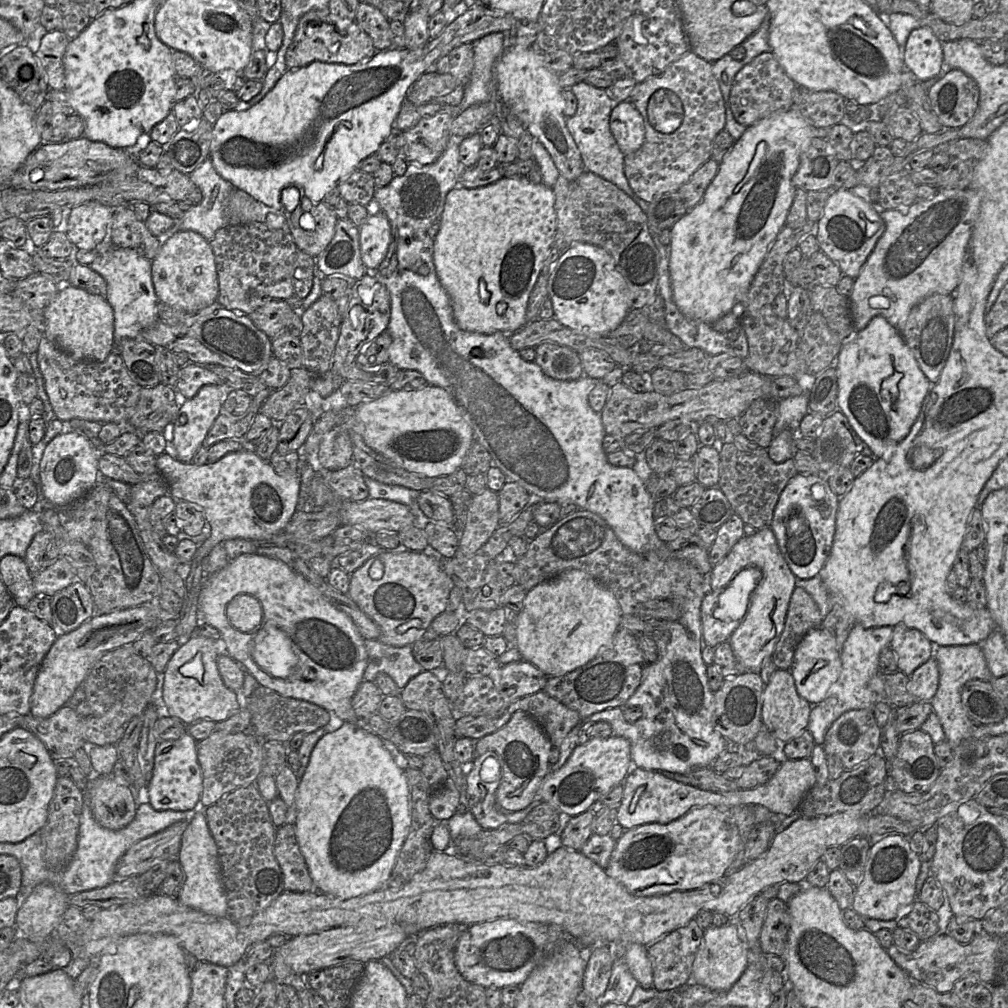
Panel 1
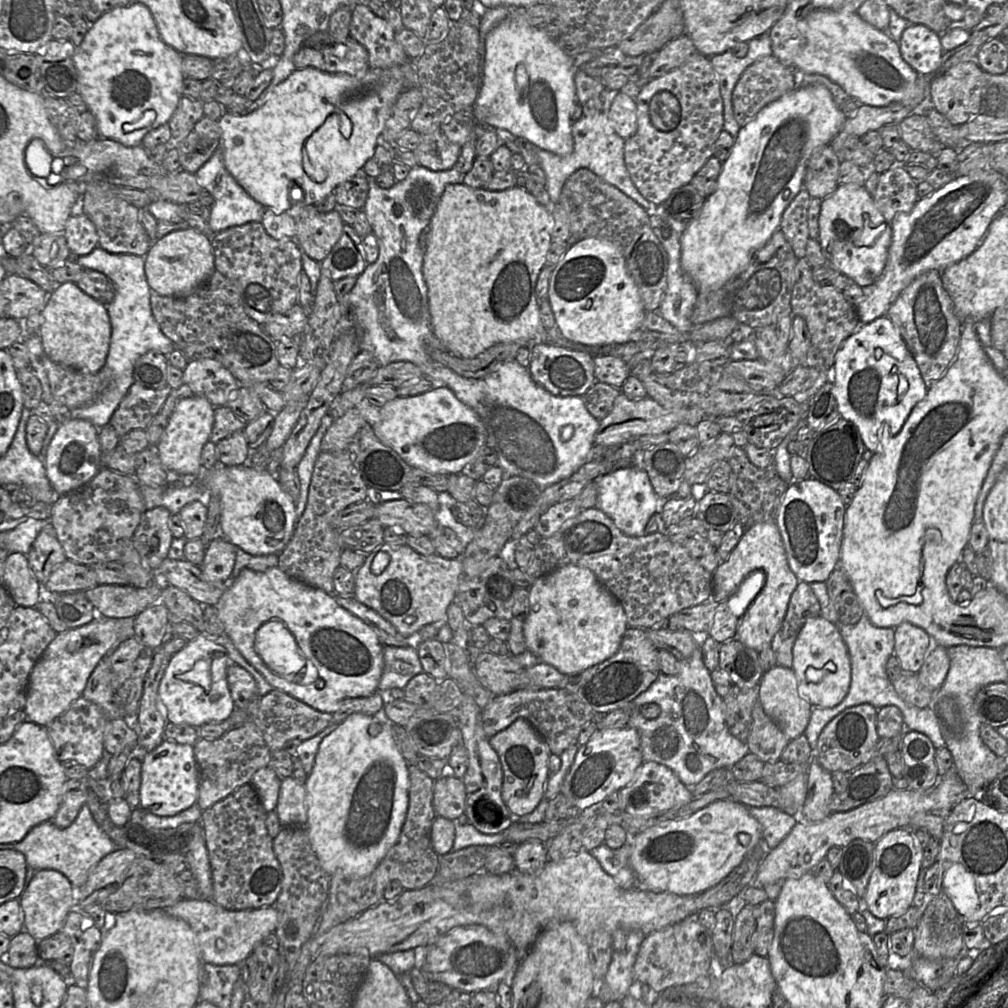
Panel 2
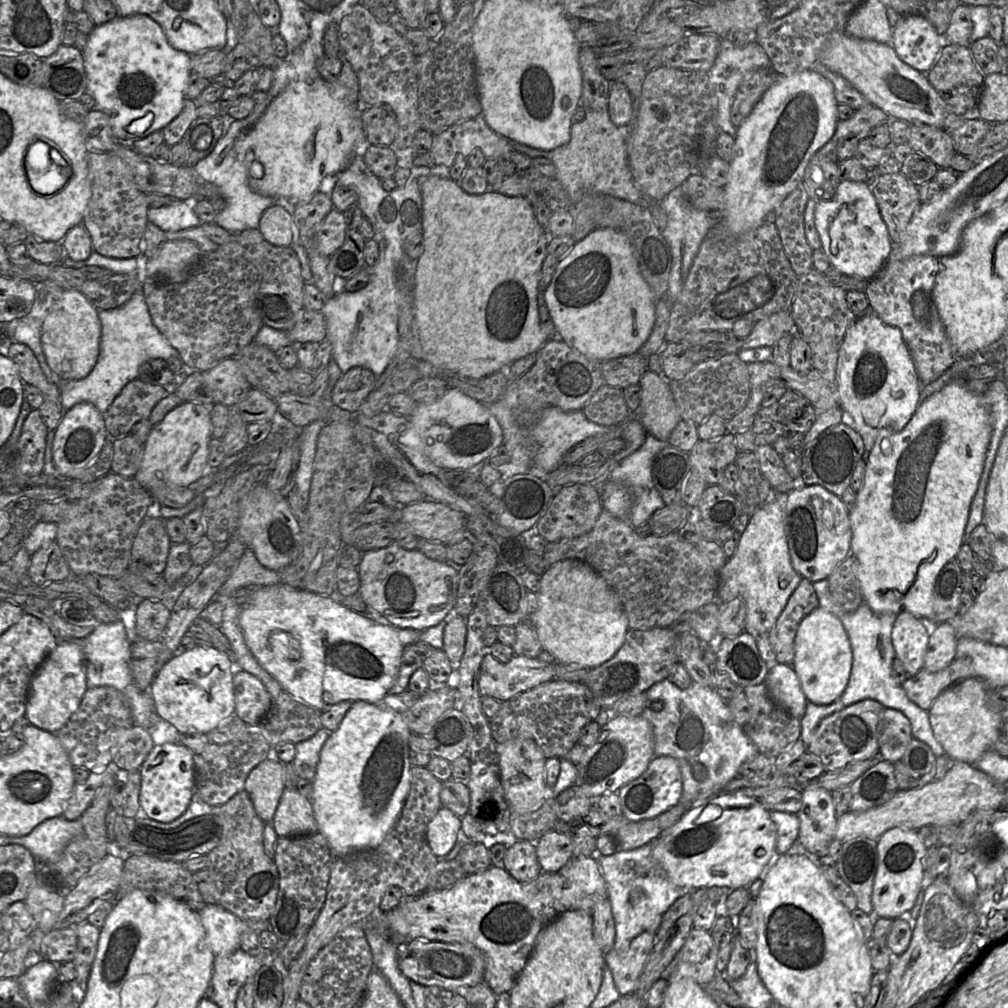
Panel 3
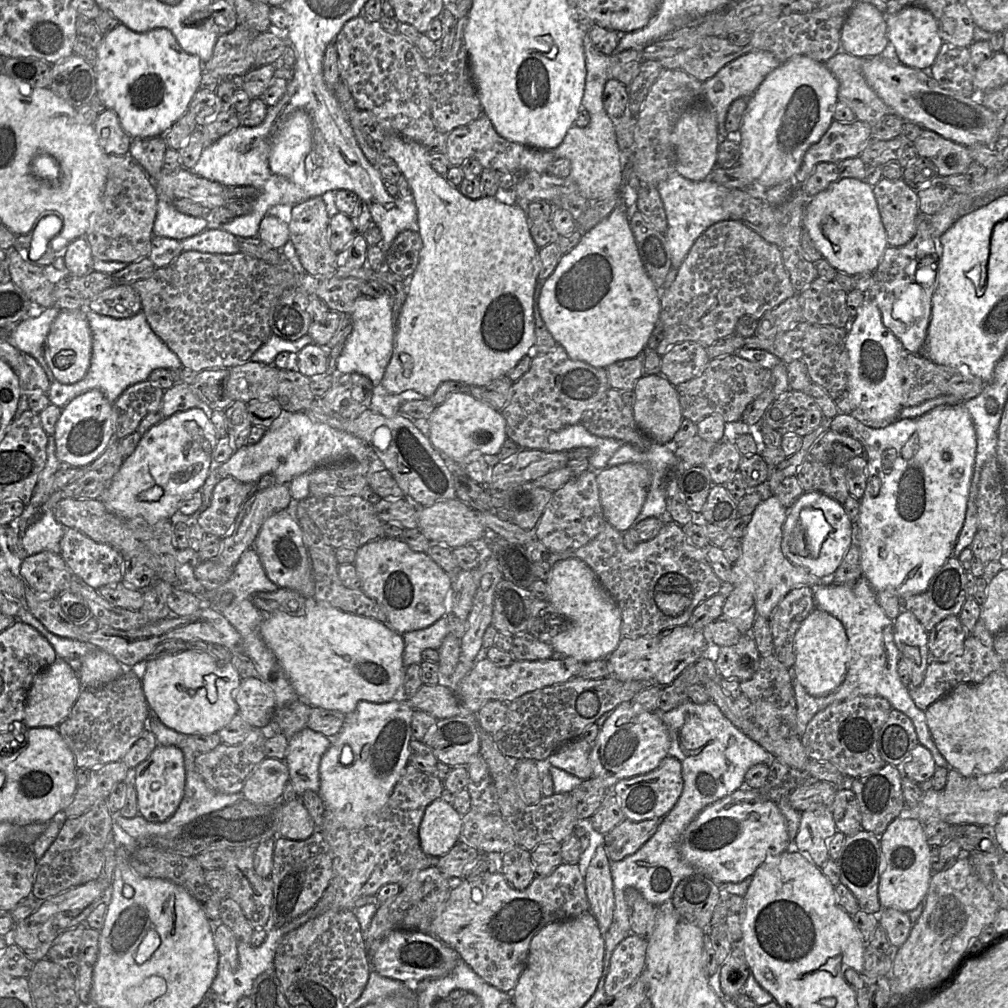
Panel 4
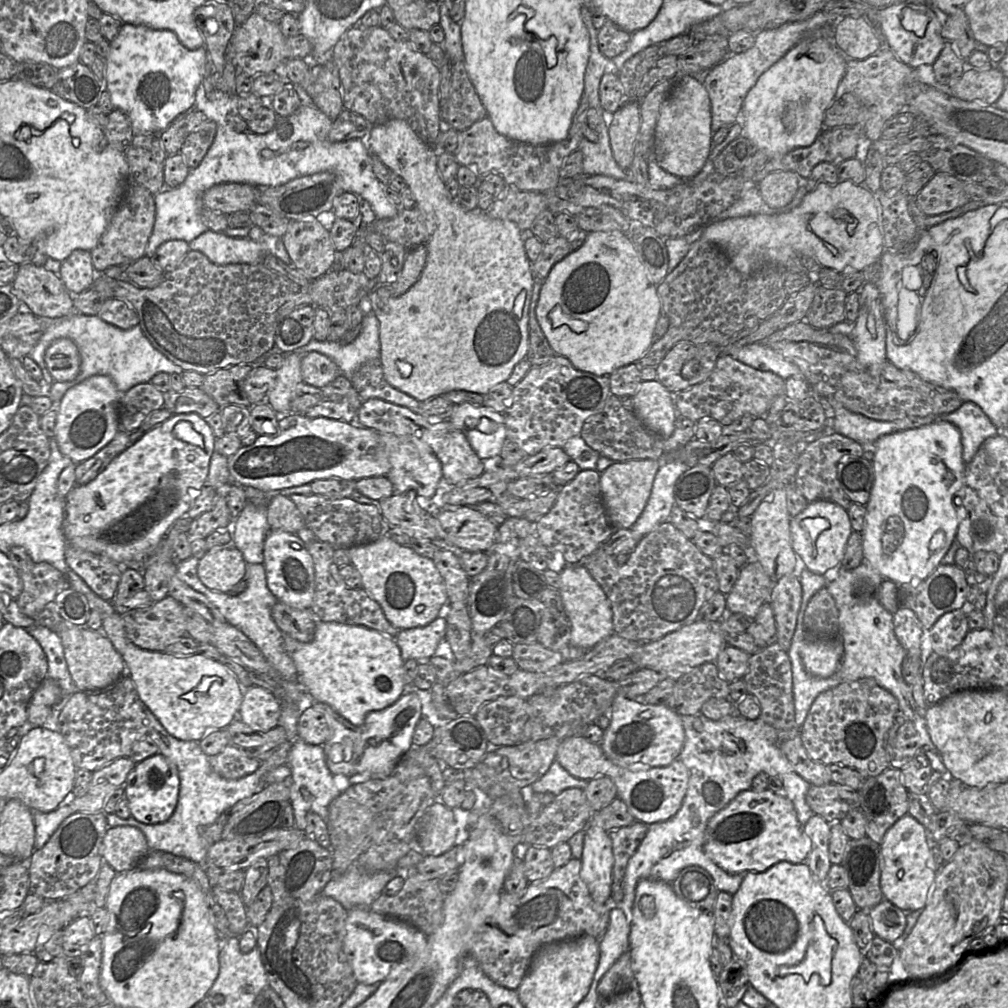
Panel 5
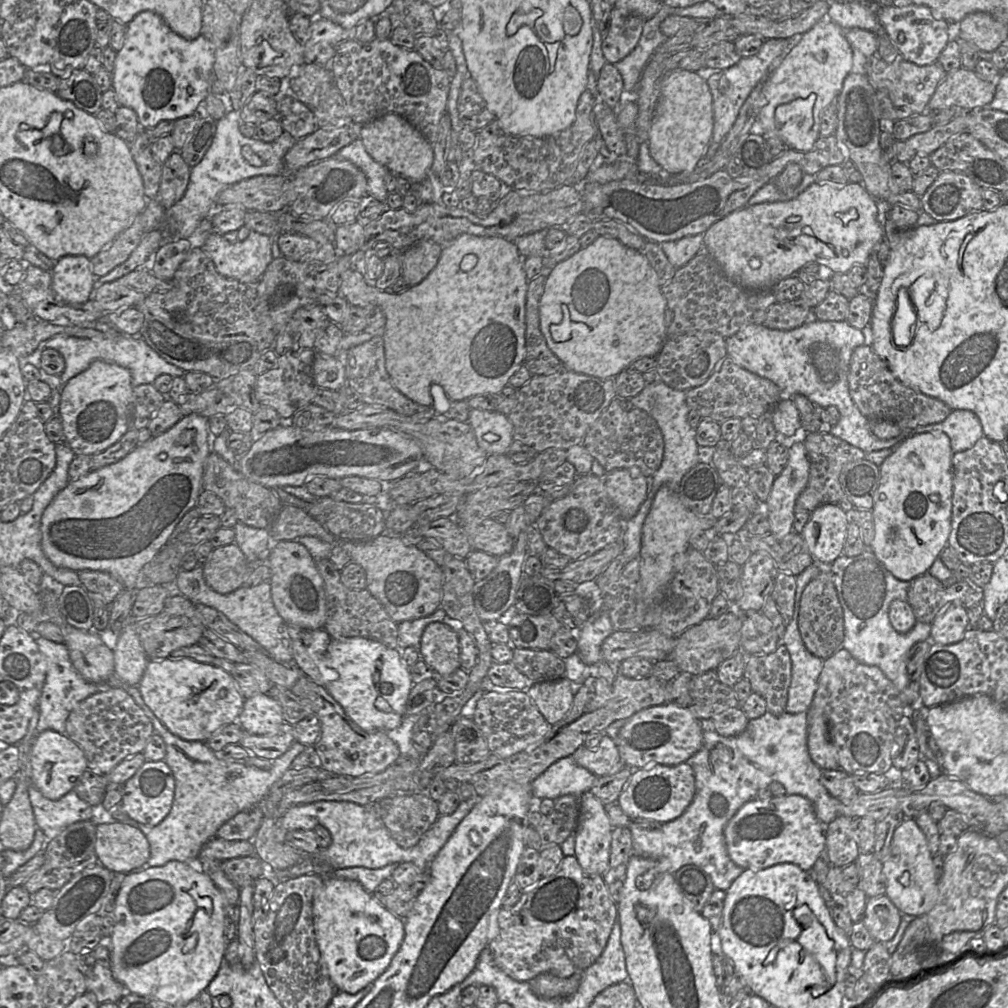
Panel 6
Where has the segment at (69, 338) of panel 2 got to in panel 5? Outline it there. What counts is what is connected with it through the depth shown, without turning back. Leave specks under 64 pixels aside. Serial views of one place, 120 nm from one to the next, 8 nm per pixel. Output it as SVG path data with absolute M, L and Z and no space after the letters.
M69 338L55 340L44 355L45 365L53 381L71 381L79 373L81 358L76 344Z

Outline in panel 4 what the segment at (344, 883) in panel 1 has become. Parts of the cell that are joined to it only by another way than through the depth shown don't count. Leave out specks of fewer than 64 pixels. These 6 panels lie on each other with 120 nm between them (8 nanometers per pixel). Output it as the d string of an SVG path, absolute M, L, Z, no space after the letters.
M401 701L358 702L341 731L331 739L319 767L319 794L326 808L368 816L388 801L409 763L413 709Z

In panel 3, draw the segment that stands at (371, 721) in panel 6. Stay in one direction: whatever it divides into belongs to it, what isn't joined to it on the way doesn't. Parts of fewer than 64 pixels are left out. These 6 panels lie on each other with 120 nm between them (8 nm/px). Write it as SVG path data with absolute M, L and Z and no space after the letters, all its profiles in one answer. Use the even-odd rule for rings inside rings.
M277 583L277 584L270 585L270 586L244 587L244 588L254 588L254 590L252 591L249 603L245 607L241 607L241 611L240 611L240 614L239 614L239 624L240 624L240 627L242 629L242 632L243 632L244 639L245 639L247 647L252 652L252 654L254 655L254 657L256 658L256 660L259 662L259 664L267 672L269 672L279 682L279 684L281 685L281 687L283 688L283 690L285 690L287 693L289 693L293 697L299 699L300 701L303 701L306 704L308 704L309 706L312 706L312 707L314 707L314 708L316 708L316 709L318 709L320 711L327 711L327 710L330 709L331 706L333 706L334 704L339 703L341 701L355 702L355 701L363 700L363 701L366 701L366 702L371 703L371 704L380 704L380 703L382 703L384 697L388 694L389 690L395 684L395 682L396 682L396 680L398 678L398 674L399 674L399 670L400 670L400 665L401 665L402 654L403 654L404 648L406 646L409 646L409 645L415 643L415 642L418 642L419 641L419 637L421 635L421 632L418 631L418 630L414 630L414 629L399 629L399 628L395 628L394 626L391 626L391 625L382 625L382 624L374 621L372 618L370 618L367 615L359 614L359 613L353 611L353 610L345 607L341 603L335 601L330 596L316 594L316 593L313 593L313 592L310 592L310 591L306 591L306 590L296 589L296 588L293 588L293 587L287 585L287 584ZM274 631L284 631L284 632L287 632L290 635L292 635L293 638L298 642L298 644L300 645L300 658L298 660L283 659L284 655L279 655L279 656L275 656L274 655L273 648L271 647L271 633L274 632Z

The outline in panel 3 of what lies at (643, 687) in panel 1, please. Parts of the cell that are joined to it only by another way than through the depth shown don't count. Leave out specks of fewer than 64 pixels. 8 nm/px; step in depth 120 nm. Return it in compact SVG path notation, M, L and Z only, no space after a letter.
M664 679L651 686L645 694L648 702L659 700L664 703L662 711L656 712L646 707L640 716L653 726L655 756L670 756L678 761L683 783L680 801L690 802L691 807L699 807L721 793L726 784L738 776L740 766L759 753L743 728L732 719L727 701L723 700L714 688L693 681L687 689L682 690L669 679Z

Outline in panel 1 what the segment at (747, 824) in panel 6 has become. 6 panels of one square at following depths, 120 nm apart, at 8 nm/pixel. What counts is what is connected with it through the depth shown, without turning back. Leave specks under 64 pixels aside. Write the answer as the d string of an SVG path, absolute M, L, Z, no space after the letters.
M693 808L668 824L649 823L626 830L616 841L606 873L636 896L701 889L726 875L740 851L741 835L727 810Z

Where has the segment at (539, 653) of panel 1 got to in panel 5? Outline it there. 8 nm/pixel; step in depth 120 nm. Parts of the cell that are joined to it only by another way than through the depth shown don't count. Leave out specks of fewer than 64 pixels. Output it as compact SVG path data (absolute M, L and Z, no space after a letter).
M565 564L559 576L558 590L571 627L570 646L589 650L614 633L611 603L601 586L582 564Z

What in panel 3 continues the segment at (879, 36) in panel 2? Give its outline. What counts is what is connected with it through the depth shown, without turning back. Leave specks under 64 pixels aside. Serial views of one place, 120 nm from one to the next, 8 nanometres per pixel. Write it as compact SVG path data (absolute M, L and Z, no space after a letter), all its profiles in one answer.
M844 33L827 42L819 56L819 62L846 79L869 103L884 111L891 119L903 120L909 124L919 122L943 128L949 113L942 99L927 80L927 76L901 61L895 50L887 44L854 38Z

